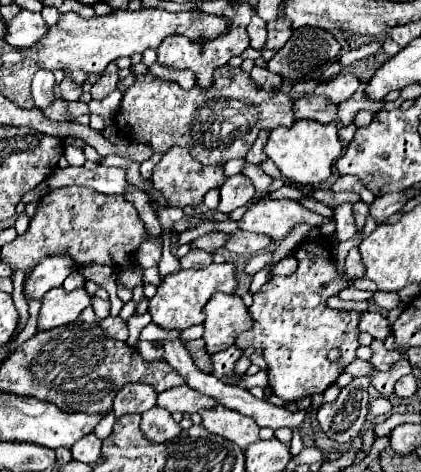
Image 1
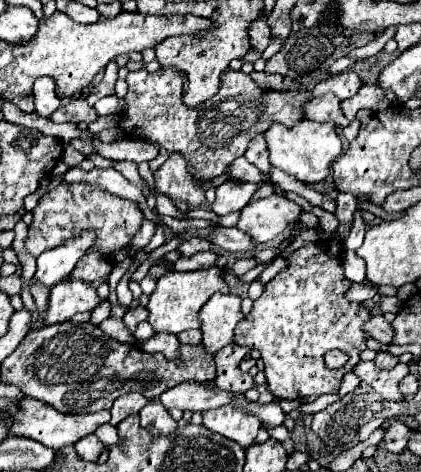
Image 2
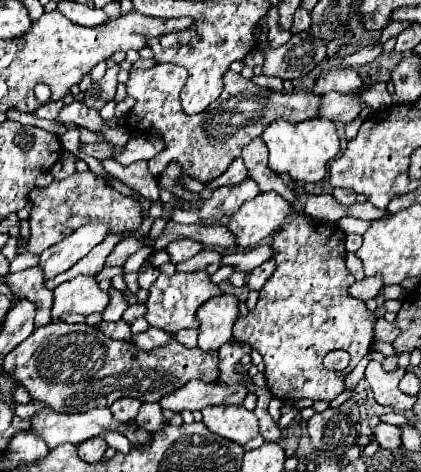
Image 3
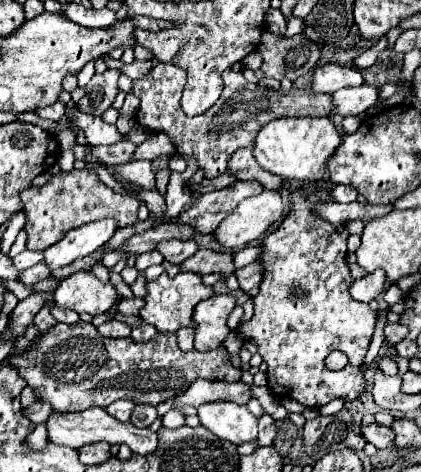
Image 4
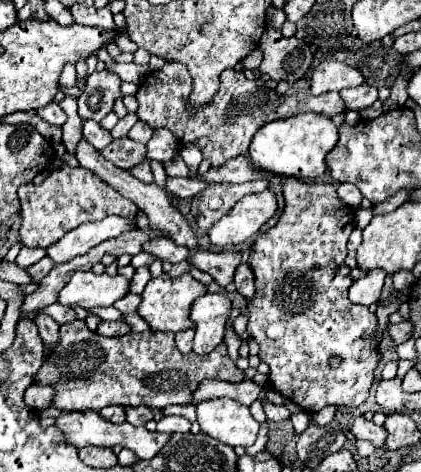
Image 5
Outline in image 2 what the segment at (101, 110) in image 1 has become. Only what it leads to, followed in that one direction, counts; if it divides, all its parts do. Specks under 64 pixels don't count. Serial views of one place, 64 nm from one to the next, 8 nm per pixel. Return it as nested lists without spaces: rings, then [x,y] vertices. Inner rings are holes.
[[[108,96],[108,98],[102,98],[94,104],[94,110],[98,112],[98,116],[104,116],[104,114],[114,114],[116,108],[118,108],[118,98],[116,96]]]

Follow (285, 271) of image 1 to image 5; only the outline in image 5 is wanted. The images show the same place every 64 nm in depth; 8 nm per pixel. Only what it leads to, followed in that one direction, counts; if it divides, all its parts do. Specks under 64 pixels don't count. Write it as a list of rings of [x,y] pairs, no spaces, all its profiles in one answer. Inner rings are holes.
[[[240,264],[236,268],[234,284],[236,284],[236,290],[242,296],[246,296],[248,300],[254,296],[254,292],[256,292],[256,288],[254,288],[254,274],[252,274],[252,268],[248,268],[248,264]]]

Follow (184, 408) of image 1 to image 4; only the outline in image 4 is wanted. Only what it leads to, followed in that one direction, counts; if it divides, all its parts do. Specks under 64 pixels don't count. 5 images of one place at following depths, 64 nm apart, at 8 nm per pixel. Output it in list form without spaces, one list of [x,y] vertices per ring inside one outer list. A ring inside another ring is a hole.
[[[194,380],[188,390],[182,394],[176,394],[162,404],[156,406],[158,418],[162,418],[168,410],[178,408],[178,406],[202,406],[208,402],[236,402],[236,404],[246,404],[250,398],[250,386],[244,382],[224,382],[224,380]]]

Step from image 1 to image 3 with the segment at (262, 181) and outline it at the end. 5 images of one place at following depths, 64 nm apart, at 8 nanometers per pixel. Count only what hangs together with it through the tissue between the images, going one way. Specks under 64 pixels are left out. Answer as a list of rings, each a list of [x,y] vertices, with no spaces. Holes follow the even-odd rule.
[[[236,158],[230,166],[228,166],[228,170],[218,178],[218,180],[214,180],[212,184],[210,184],[210,188],[214,190],[216,186],[230,186],[230,184],[238,184],[240,180],[248,180],[250,176],[248,176],[248,170],[246,170],[246,166],[240,162],[240,158]]]

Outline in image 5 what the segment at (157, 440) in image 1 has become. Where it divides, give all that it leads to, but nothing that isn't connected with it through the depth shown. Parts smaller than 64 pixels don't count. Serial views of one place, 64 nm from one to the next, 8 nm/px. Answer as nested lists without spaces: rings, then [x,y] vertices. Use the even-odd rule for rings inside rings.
[[[128,406],[128,416],[126,416],[126,420],[130,422],[130,424],[136,424],[136,426],[144,426],[146,422],[150,422],[154,418],[154,412],[152,412],[152,408],[148,408],[148,406]]]

